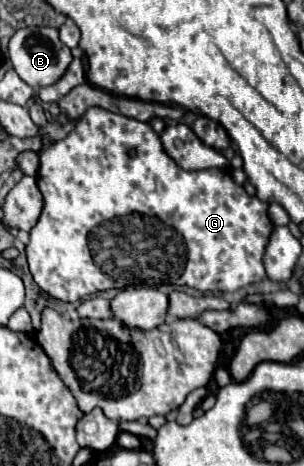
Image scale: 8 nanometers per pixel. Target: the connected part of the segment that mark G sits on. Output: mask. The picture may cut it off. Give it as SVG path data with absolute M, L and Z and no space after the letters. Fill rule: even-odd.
M91 108L91 110L87 110L87 114L81 116L81 120L67 134L67 138L53 142L39 156L41 156L41 166L39 166L35 180L43 194L43 210L41 210L37 224L29 232L29 244L25 246L25 254L27 254L29 270L31 270L35 284L49 296L53 296L61 302L77 302L77 300L87 298L101 290L109 290L109 288L123 290L127 286L139 286L139 284L143 284L143 286L161 286L161 284L189 286L189 288L195 288L201 292L235 292L243 286L249 286L249 284L255 284L255 282L261 282L267 278L265 268L263 268L263 252L265 252L267 240L273 230L273 224L267 216L269 204L261 202L255 196L249 196L243 190L243 186L233 182L233 178L227 170L207 168L207 170L191 172L191 170L179 168L173 162L173 158L165 152L159 134L155 134L149 124L139 122L135 118L127 118L123 114L113 114L109 110ZM129 150L135 150L137 154L131 158Z

